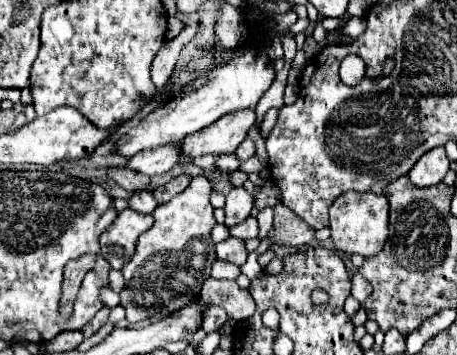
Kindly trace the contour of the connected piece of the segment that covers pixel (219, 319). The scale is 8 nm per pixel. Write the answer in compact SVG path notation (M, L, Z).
M214 306L214 308L204 312L204 324L202 324L202 328L206 332L218 332L226 320L228 320L228 314L220 306Z

